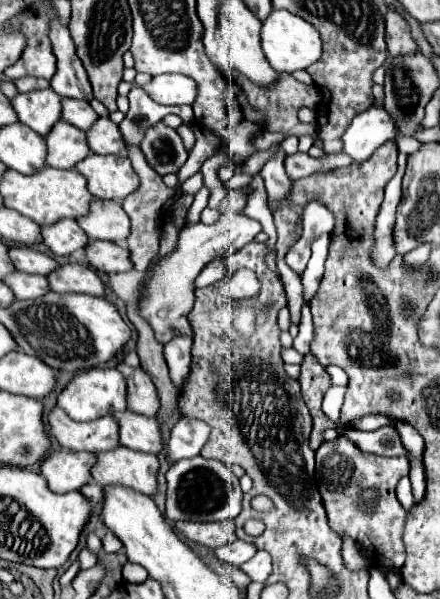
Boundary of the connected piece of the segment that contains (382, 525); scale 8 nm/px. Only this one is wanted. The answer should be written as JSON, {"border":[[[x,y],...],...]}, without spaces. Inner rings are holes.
{"border":[[[339,435],[335,441],[325,441],[317,453],[317,487],[323,497],[331,527],[337,533],[347,533],[361,543],[369,559],[393,559],[393,567],[401,569],[405,563],[405,545],[403,545],[403,527],[407,511],[395,497],[397,481],[409,473],[409,461],[405,457],[379,457],[365,453],[353,445],[345,435]],[[365,487],[379,489],[379,505],[373,513],[365,513],[357,507],[357,493]]]}

